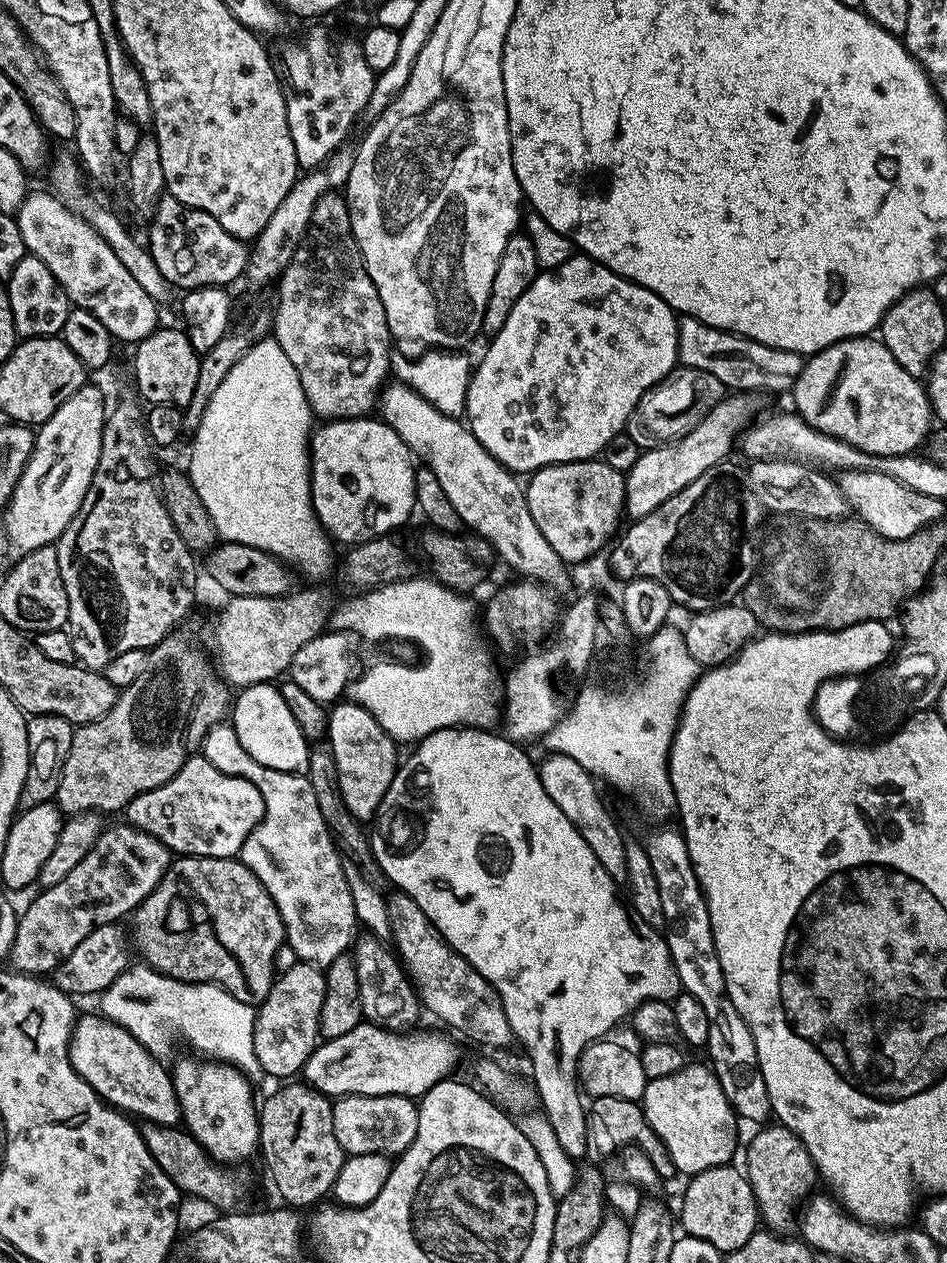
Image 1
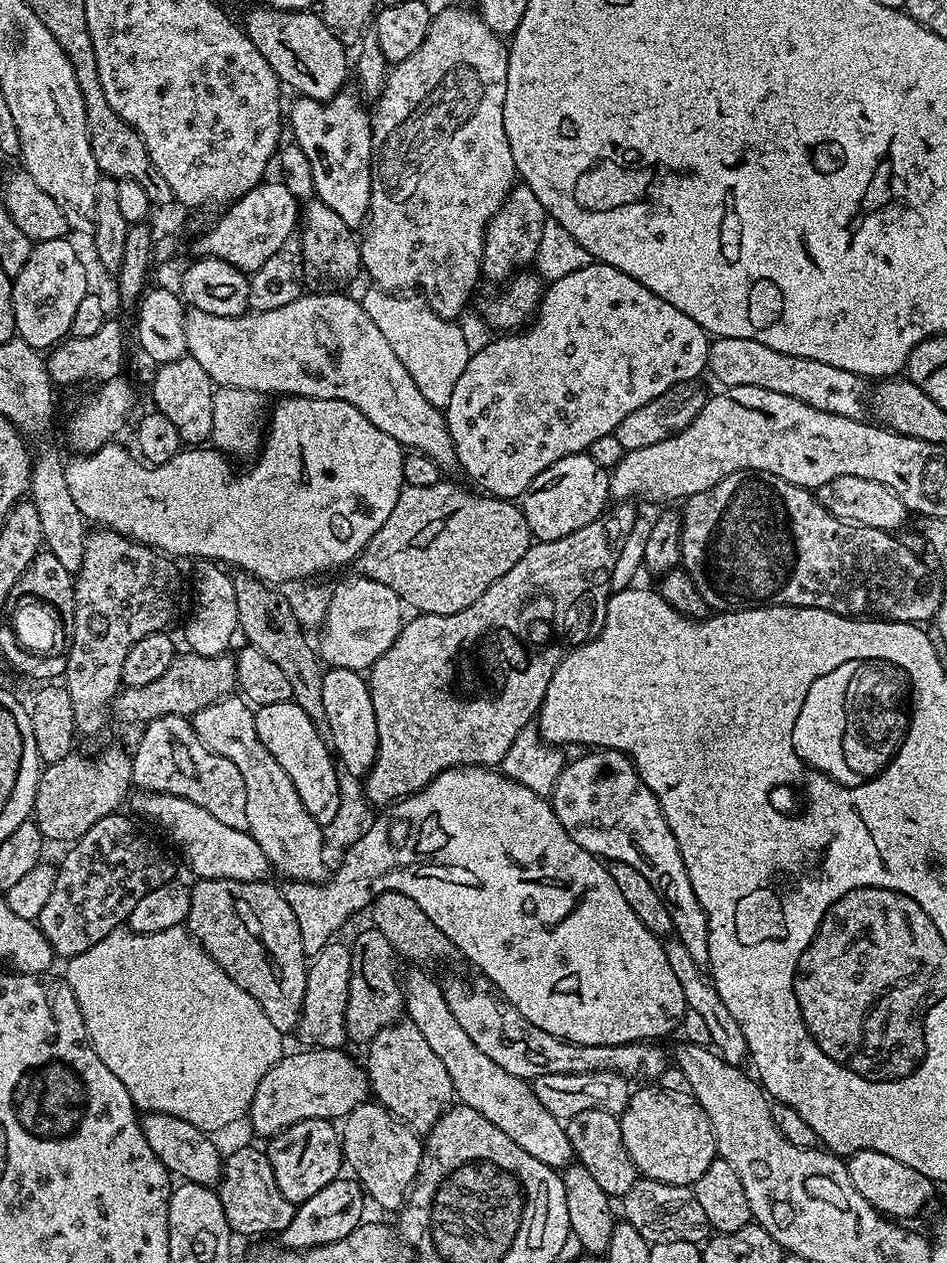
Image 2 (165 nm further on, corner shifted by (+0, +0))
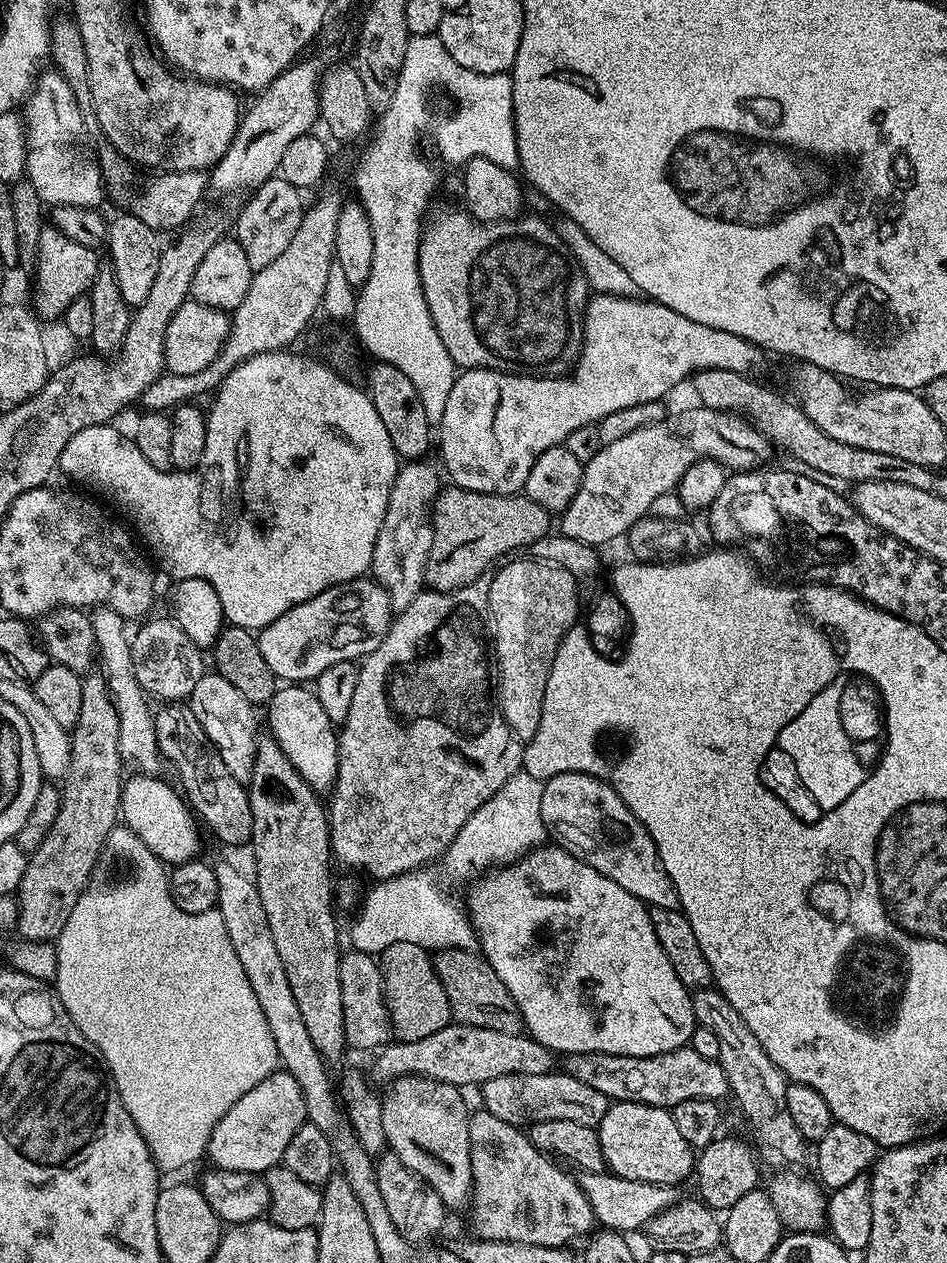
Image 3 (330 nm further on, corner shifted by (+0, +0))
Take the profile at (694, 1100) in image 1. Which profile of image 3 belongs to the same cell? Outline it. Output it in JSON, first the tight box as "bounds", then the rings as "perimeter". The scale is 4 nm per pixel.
{"bounds":[598,1100,694,1186],"perimeter":[[[621,1100],[609,1103],[606,1114],[598,1126],[602,1154],[607,1171],[615,1176],[630,1178],[634,1182],[650,1182],[651,1184],[671,1184],[680,1186],[684,1179],[691,1177],[694,1172],[694,1150],[686,1138],[682,1138],[674,1123],[671,1111],[658,1106],[646,1106],[642,1102],[622,1102]]]}

